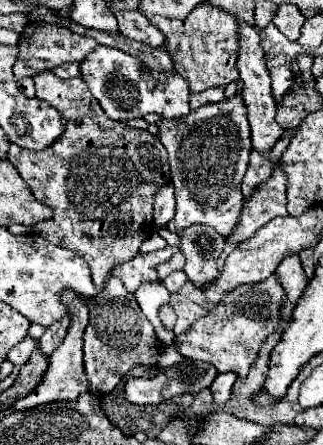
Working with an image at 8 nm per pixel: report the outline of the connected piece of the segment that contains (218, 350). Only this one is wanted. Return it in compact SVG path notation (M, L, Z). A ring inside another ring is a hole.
M270 276L262 284L244 284L242 288L234 288L234 292L230 292L208 316L198 318L186 334L176 336L174 346L184 358L202 360L212 364L218 372L236 372L240 378L246 378L262 342L268 334L278 330L284 300L286 292L282 292L276 276Z

